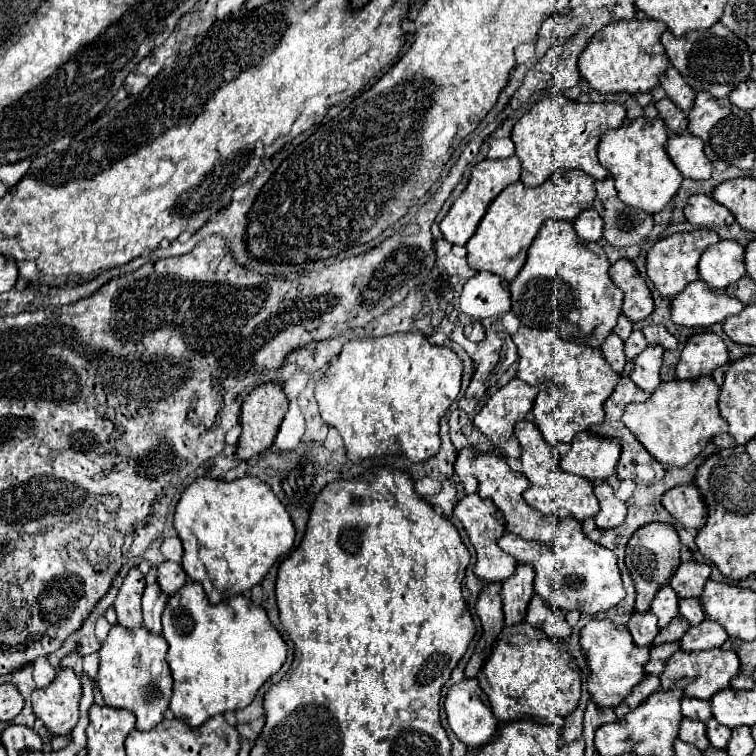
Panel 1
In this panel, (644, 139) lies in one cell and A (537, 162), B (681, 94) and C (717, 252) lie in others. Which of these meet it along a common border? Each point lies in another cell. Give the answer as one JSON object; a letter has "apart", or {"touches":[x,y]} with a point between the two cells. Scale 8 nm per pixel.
{"A":{"touches":[598,144]},"B":"apart","C":"apart"}

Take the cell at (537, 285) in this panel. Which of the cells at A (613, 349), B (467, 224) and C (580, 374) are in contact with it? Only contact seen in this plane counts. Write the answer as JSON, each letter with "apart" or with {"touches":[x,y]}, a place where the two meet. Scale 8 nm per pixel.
{"A":{"touches":[605,337]},"B":"apart","C":{"touches":[560,336]}}

